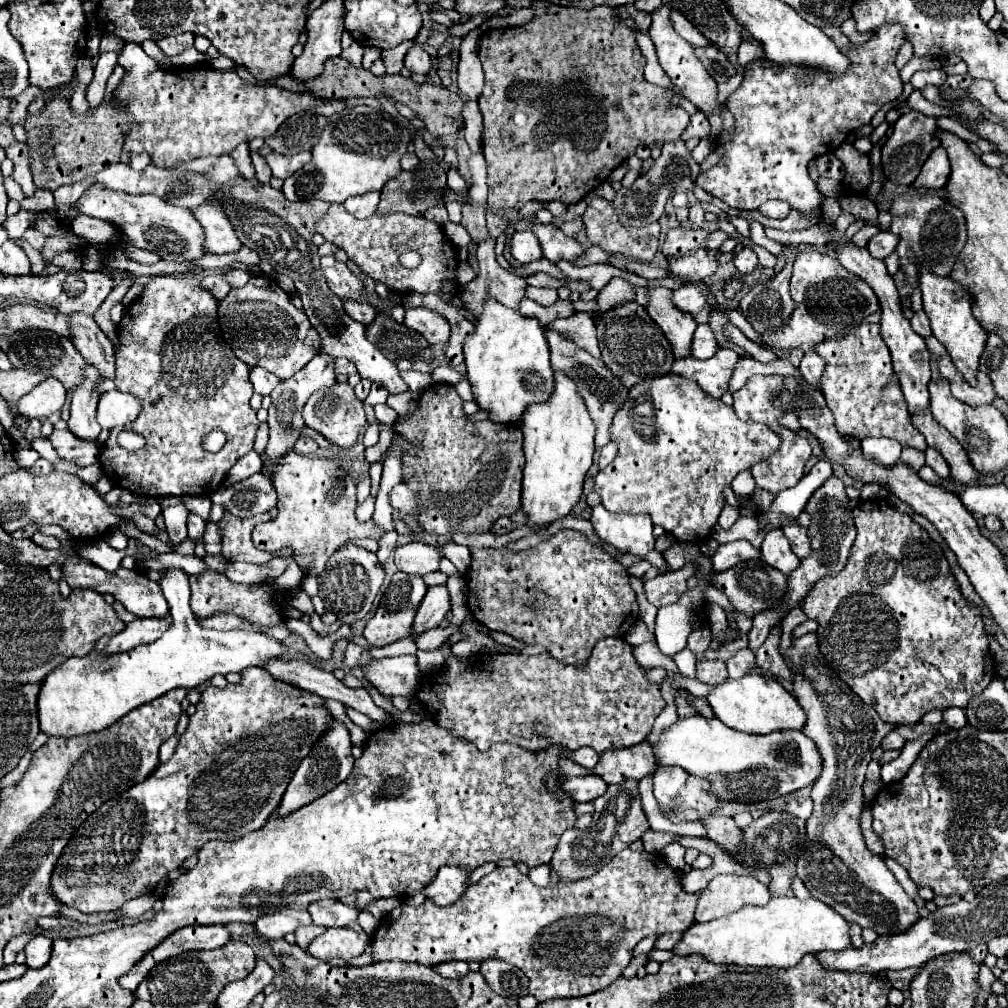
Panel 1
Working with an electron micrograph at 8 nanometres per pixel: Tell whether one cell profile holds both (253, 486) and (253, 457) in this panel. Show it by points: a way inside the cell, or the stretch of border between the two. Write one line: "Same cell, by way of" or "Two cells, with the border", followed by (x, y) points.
Two cells, with the border (228, 484), (239, 483), (240, 481), (244, 481), (244, 479), (247, 479), (248, 477), (255, 475), (256, 473), (262, 472)

